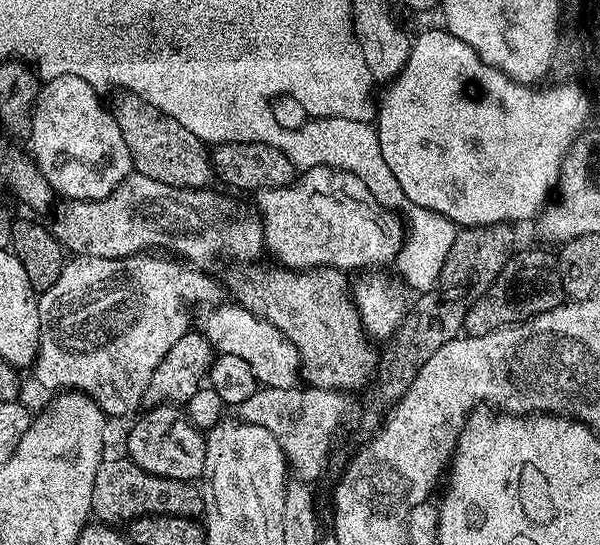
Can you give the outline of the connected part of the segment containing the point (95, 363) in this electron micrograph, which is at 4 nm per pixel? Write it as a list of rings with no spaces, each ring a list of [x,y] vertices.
[[[146,251],[133,253],[130,257],[117,257],[116,259],[75,256],[73,259],[67,260],[66,266],[60,271],[60,279],[56,279],[56,283],[52,283],[52,287],[48,287],[48,291],[41,293],[38,298],[38,306],[40,307],[40,343],[38,344],[38,357],[32,366],[35,379],[44,388],[54,389],[53,391],[81,391],[87,393],[102,408],[107,418],[114,419],[114,417],[128,416],[138,404],[140,406],[143,404],[146,388],[156,371],[156,367],[160,367],[160,363],[166,358],[168,351],[172,351],[172,346],[185,333],[191,332],[190,313],[186,310],[186,305],[190,305],[195,301],[198,305],[210,307],[223,300],[223,286],[221,284],[218,286],[206,273],[209,272],[203,271],[198,267],[191,267],[173,256],[151,255]]]

